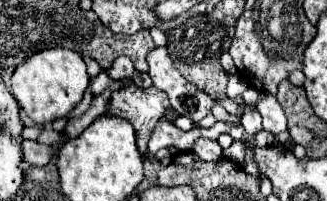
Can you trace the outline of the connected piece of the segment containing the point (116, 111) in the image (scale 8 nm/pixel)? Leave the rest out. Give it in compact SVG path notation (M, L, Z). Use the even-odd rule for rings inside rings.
M133 83L115 91L109 103L107 115L129 121L137 131L139 151L147 149L147 141L153 133L155 123L169 109L169 97L159 89L139 89Z

